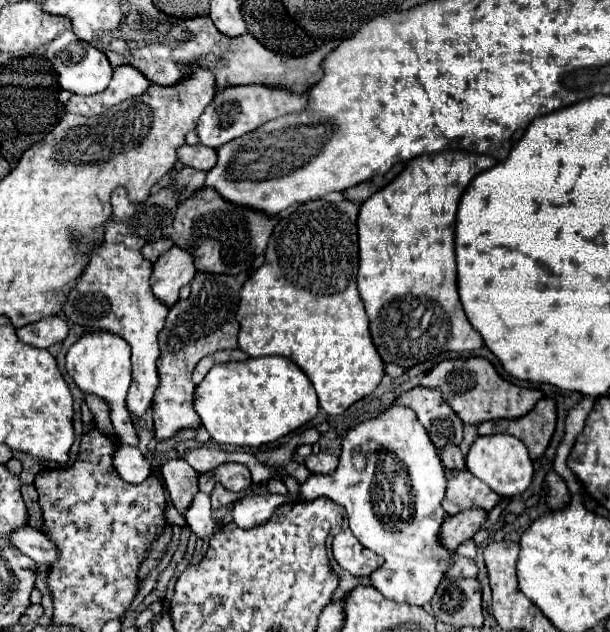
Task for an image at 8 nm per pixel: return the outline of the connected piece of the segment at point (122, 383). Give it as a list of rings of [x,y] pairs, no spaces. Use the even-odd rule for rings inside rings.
[[[87,332],[83,334],[67,352],[67,372],[75,380],[75,384],[85,392],[85,394],[97,394],[105,398],[111,406],[111,422],[121,438],[121,442],[129,446],[139,446],[139,434],[131,422],[129,410],[125,408],[125,396],[131,384],[131,348],[129,344],[111,334],[111,332]]]

